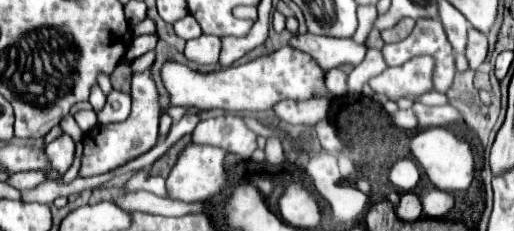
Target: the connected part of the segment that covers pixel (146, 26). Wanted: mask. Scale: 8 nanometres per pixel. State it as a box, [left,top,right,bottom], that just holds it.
[130,18,156,36]

